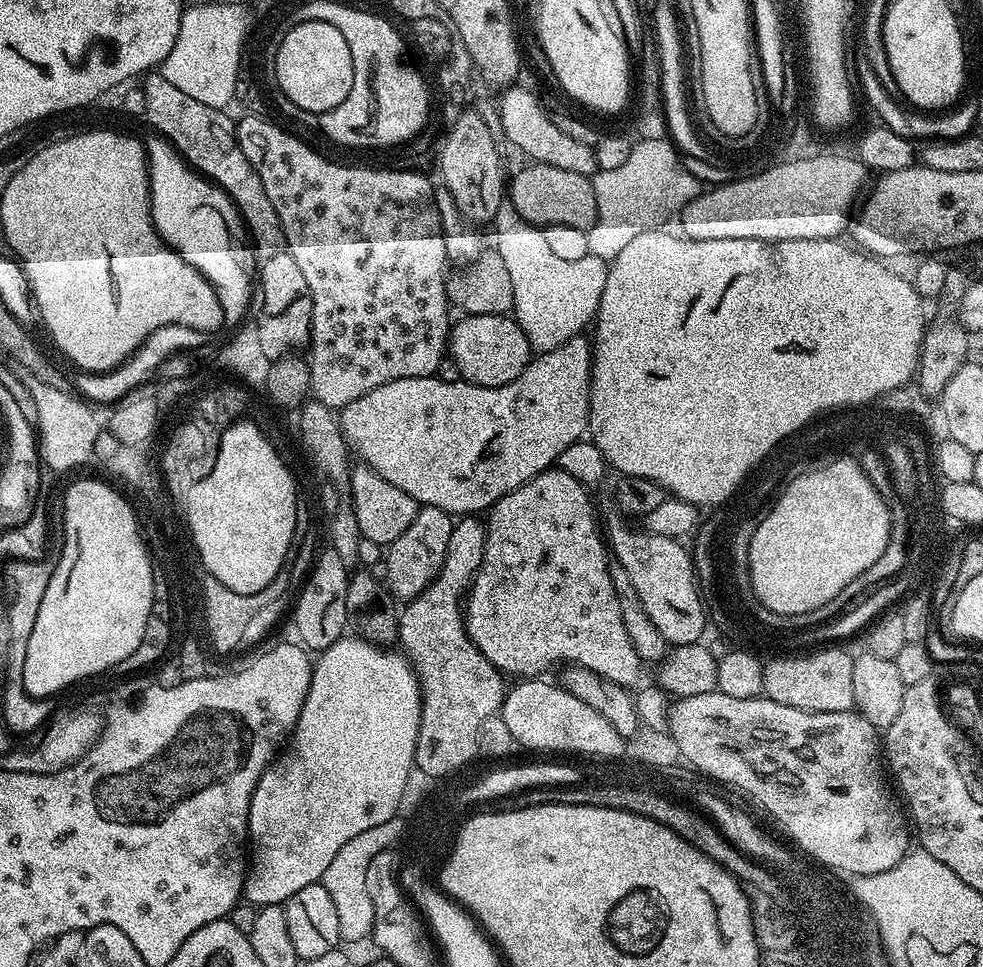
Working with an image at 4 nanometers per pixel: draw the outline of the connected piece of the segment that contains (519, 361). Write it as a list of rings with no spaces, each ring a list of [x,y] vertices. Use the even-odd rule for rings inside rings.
[[[482,314],[481,316],[461,315],[461,320],[451,325],[448,337],[447,351],[450,358],[458,366],[461,377],[478,386],[502,386],[511,380],[516,380],[518,374],[528,365],[534,349],[528,345],[526,334],[518,326],[518,322],[511,315]]]

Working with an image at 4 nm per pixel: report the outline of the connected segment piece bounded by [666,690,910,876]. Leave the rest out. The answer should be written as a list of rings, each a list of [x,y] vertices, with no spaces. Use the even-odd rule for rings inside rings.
[[[715,690],[706,694],[695,694],[693,697],[677,699],[675,703],[673,703],[671,707],[669,707],[668,723],[666,728],[672,736],[674,742],[678,744],[678,748],[682,750],[685,761],[687,761],[687,763],[691,765],[691,767],[695,769],[696,772],[701,773],[708,778],[710,778],[710,776],[713,776],[714,779],[721,780],[721,782],[724,784],[733,784],[734,787],[741,788],[741,790],[744,791],[746,795],[753,796],[753,798],[756,799],[757,802],[760,803],[761,806],[764,807],[770,815],[773,816],[773,818],[775,819],[774,821],[777,825],[780,824],[792,829],[792,832],[795,833],[796,839],[800,840],[800,843],[804,844],[806,848],[811,849],[812,852],[815,852],[816,856],[819,856],[819,858],[821,858],[822,860],[828,861],[829,864],[840,865],[841,868],[849,868],[854,872],[864,872],[868,876],[868,868],[870,868],[870,870],[878,870],[878,868],[880,868],[881,870],[890,870],[894,867],[895,864],[898,863],[899,860],[903,858],[903,856],[908,855],[910,851],[910,845],[908,845],[908,832],[910,836],[909,817],[906,815],[901,801],[894,795],[893,789],[890,787],[890,784],[890,789],[888,789],[888,784],[886,781],[884,781],[884,772],[886,773],[886,768],[882,763],[882,740],[878,735],[878,730],[874,725],[872,725],[872,723],[870,723],[869,720],[867,720],[866,717],[861,716],[859,712],[855,710],[851,712],[807,712],[806,710],[798,710],[794,706],[782,706],[782,702],[774,702],[773,700],[769,700],[767,698],[730,698],[730,694],[722,694],[718,690]]]

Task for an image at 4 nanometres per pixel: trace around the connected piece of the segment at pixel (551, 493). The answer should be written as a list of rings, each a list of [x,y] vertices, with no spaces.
[[[549,470],[538,474],[530,482],[518,486],[510,494],[506,494],[497,504],[493,504],[486,516],[486,550],[482,558],[480,571],[476,573],[476,579],[466,596],[466,607],[463,609],[464,626],[468,629],[468,637],[475,642],[476,648],[486,654],[486,658],[501,673],[517,672],[520,678],[536,678],[541,675],[543,668],[551,664],[589,668],[594,674],[602,674],[602,678],[610,678],[610,682],[632,686],[640,676],[642,661],[631,645],[630,637],[626,632],[625,623],[622,620],[622,611],[619,609],[618,595],[614,592],[614,585],[610,580],[607,562],[610,557],[606,547],[602,528],[596,525],[596,512],[592,509],[592,500],[588,497],[589,489],[581,484],[570,474],[559,470]]]

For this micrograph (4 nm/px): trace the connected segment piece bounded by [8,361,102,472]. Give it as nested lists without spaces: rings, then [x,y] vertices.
[[[11,361],[9,366],[17,382],[30,391],[34,404],[34,424],[38,429],[38,447],[43,465],[58,471],[72,470],[93,457],[97,436],[102,431],[95,414],[85,401],[80,402],[74,394],[59,392],[46,386],[36,376],[30,374],[22,363]]]

